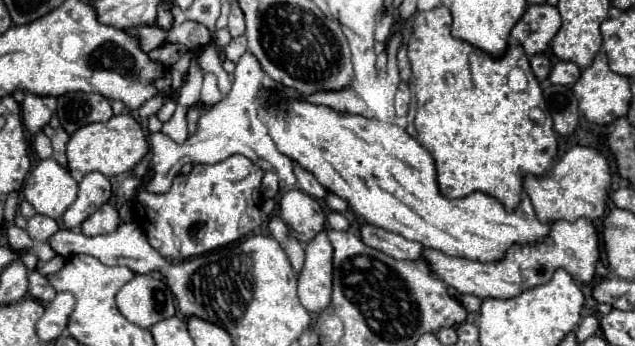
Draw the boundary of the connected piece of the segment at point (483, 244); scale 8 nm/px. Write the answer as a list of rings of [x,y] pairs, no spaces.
[[[299,97],[269,105],[265,125],[283,155],[311,171],[327,191],[345,199],[369,225],[419,241],[423,247],[481,263],[499,261],[515,243],[549,241],[551,225],[535,217],[527,195],[511,213],[481,191],[461,199],[445,199],[437,187],[431,153],[397,125],[313,105]]]

